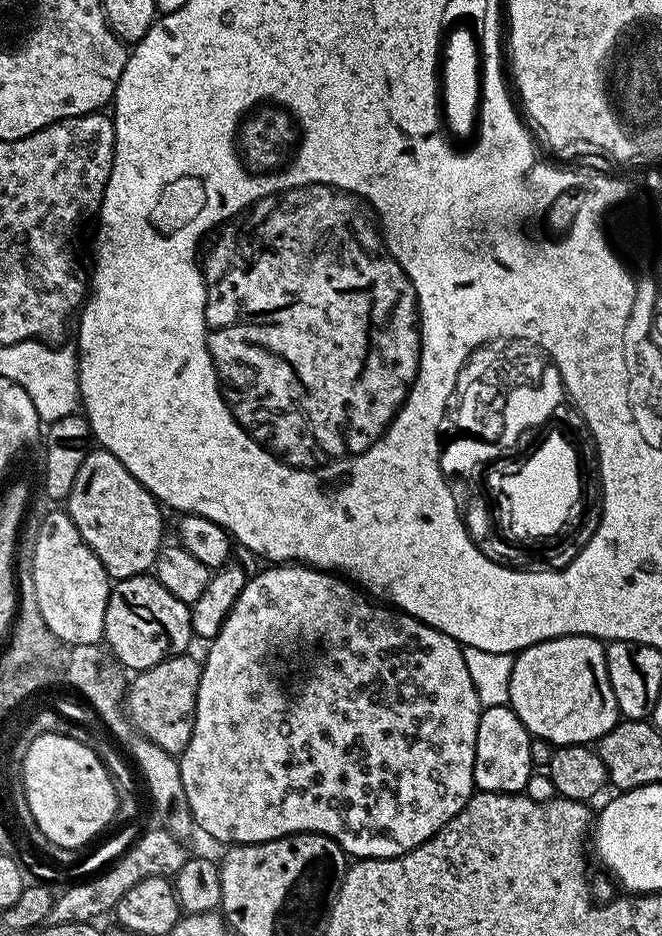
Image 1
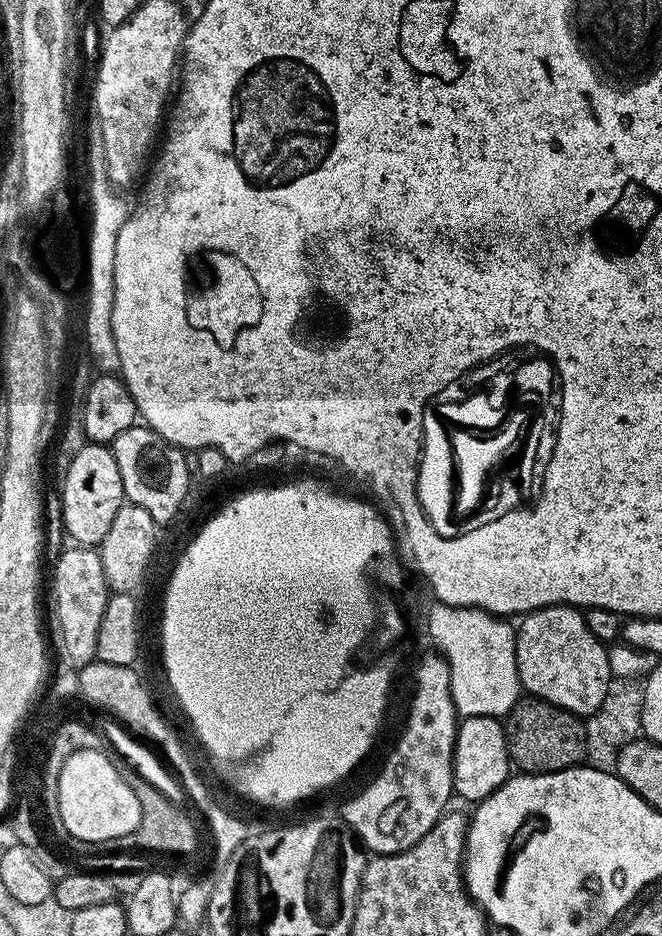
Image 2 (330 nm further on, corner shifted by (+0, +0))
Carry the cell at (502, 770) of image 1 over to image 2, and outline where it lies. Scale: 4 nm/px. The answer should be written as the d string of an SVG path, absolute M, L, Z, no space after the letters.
M465 716L456 729L452 755L452 787L457 797L479 802L494 794L510 778L508 747L503 723L495 716Z

